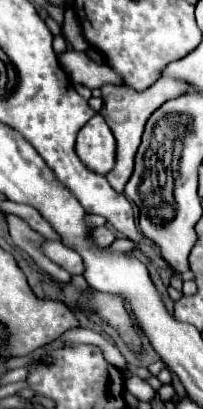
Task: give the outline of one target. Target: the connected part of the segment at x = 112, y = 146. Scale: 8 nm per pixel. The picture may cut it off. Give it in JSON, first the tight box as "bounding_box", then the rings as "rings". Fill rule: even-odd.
{"bounding_box":[76,115,116,175],"rings":[[[94,115],[76,137],[76,155],[80,161],[98,175],[106,175],[116,163],[116,139],[102,119]]]}

